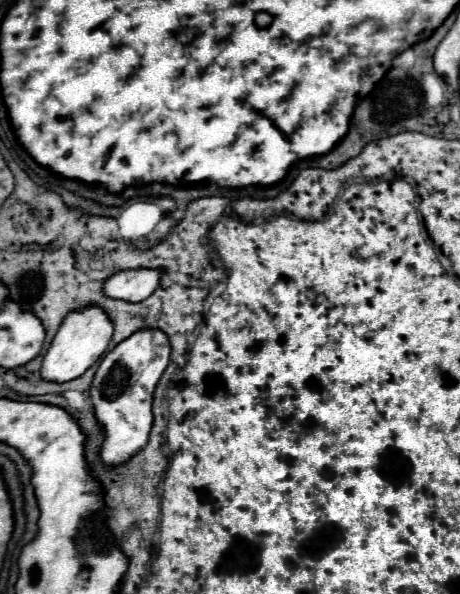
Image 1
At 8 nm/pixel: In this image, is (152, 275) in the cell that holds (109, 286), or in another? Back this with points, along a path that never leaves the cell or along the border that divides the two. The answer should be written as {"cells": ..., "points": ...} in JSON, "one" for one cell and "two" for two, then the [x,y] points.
{"cells":"one","points":[[116,290]]}

